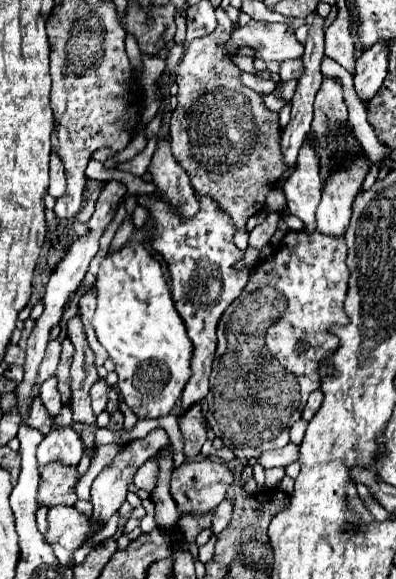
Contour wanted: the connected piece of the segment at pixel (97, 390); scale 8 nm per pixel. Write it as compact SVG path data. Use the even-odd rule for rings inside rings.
M98 379L98 381L92 385L90 397L92 397L92 411L94 411L94 415L100 415L100 413L106 409L108 391L110 391L110 385L106 383L106 379Z

